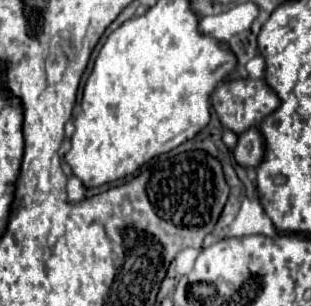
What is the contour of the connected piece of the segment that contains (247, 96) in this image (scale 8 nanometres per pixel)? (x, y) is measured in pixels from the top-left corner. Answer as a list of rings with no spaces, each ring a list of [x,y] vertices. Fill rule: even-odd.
[[[239,79],[239,81],[221,83],[211,95],[211,105],[215,107],[221,125],[239,135],[249,127],[259,125],[267,115],[271,115],[281,105],[281,99],[263,79]]]

